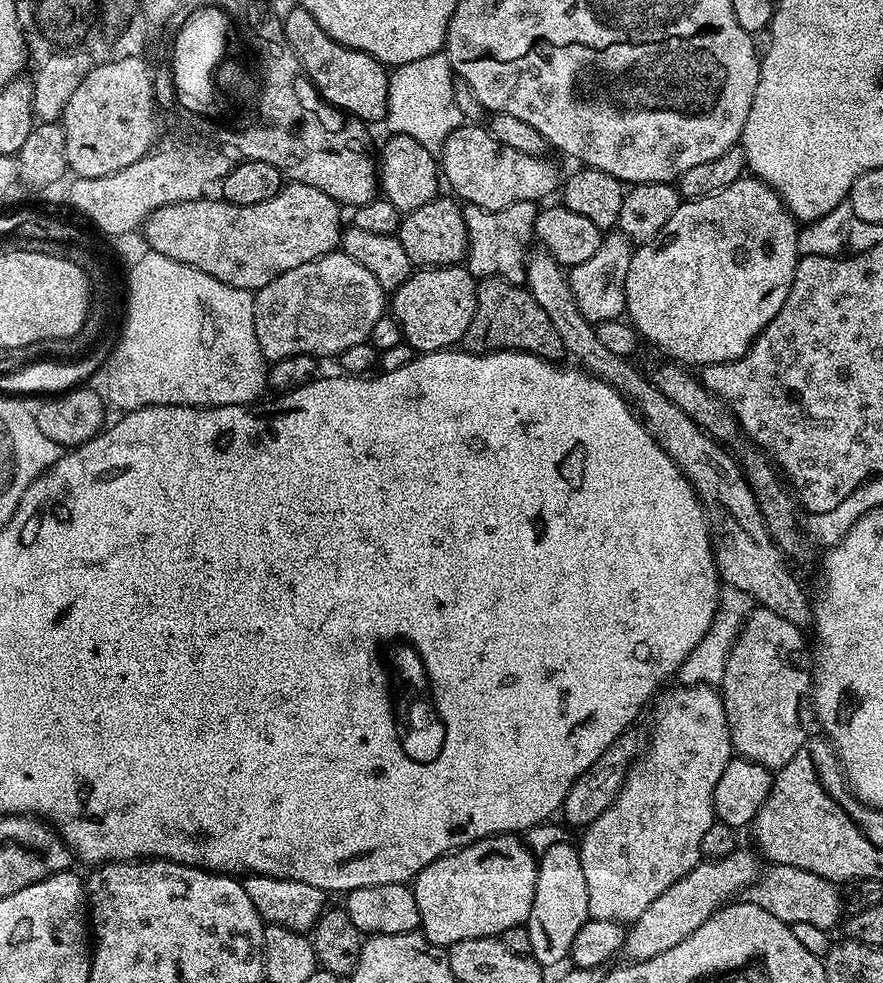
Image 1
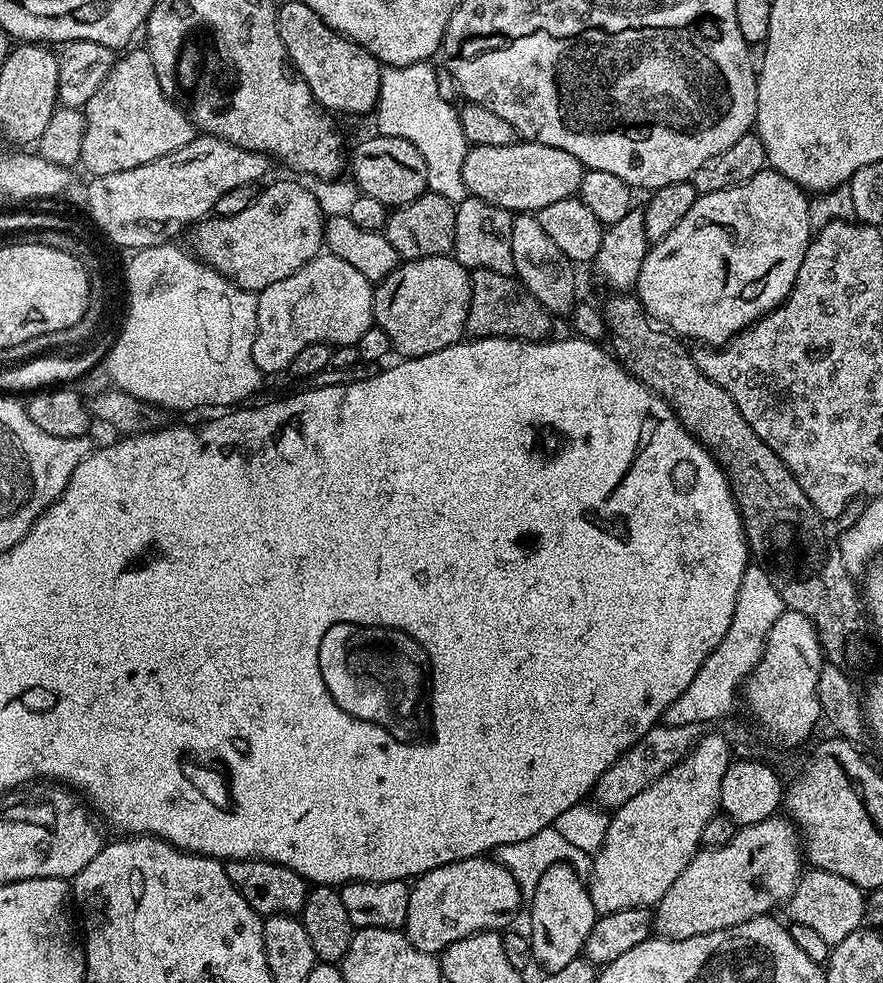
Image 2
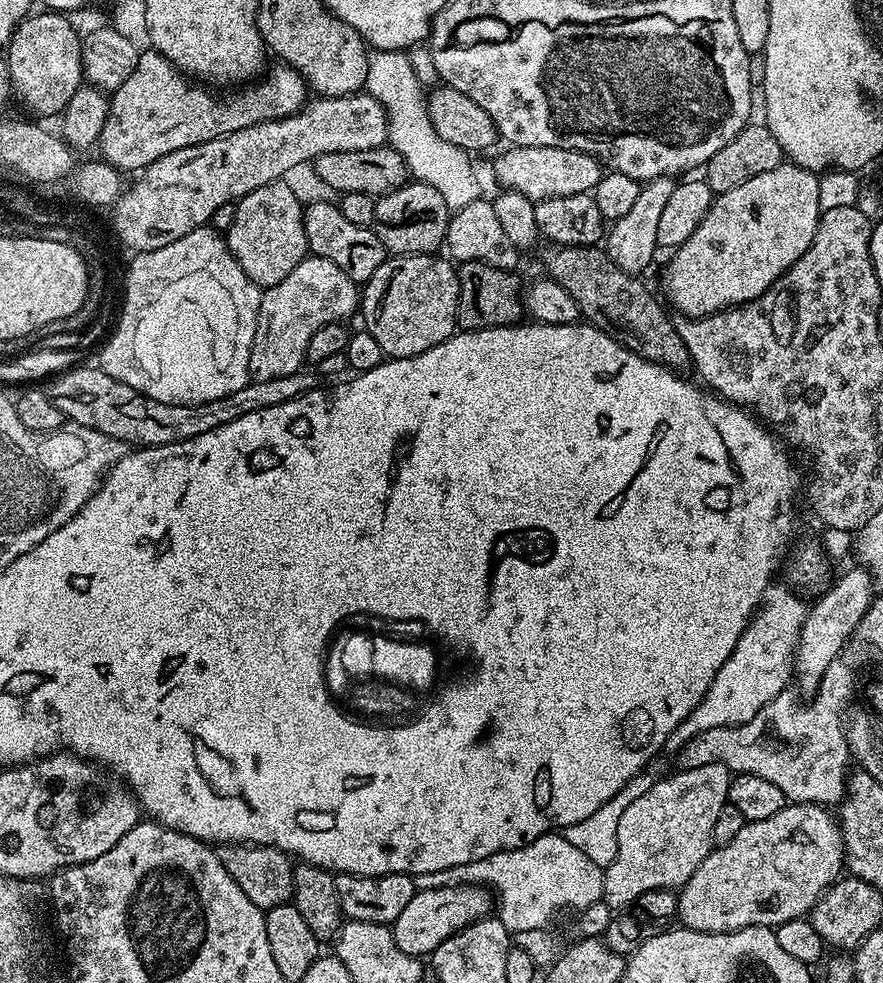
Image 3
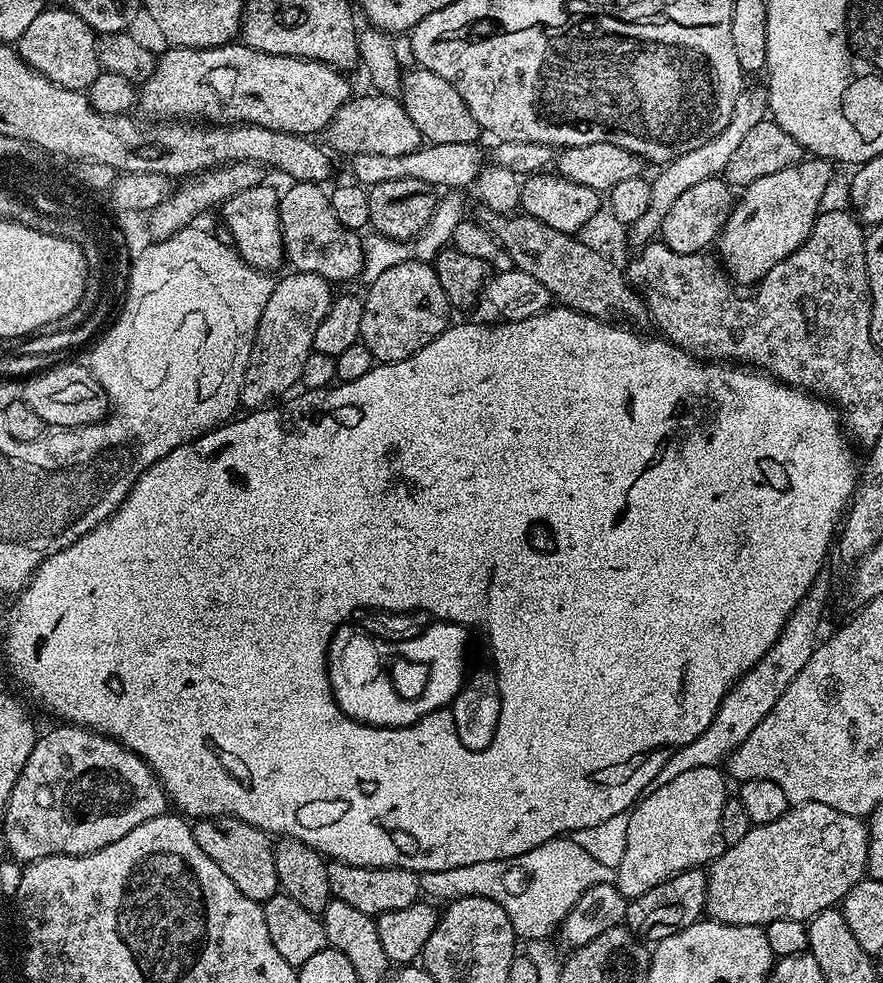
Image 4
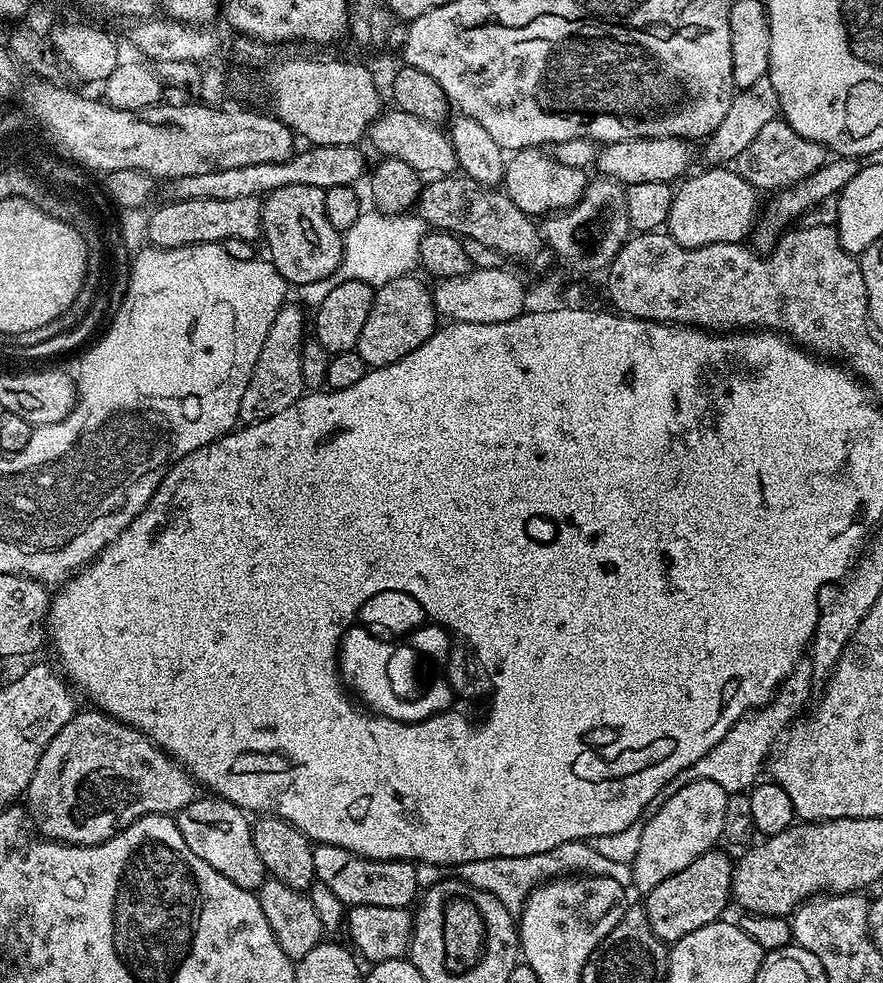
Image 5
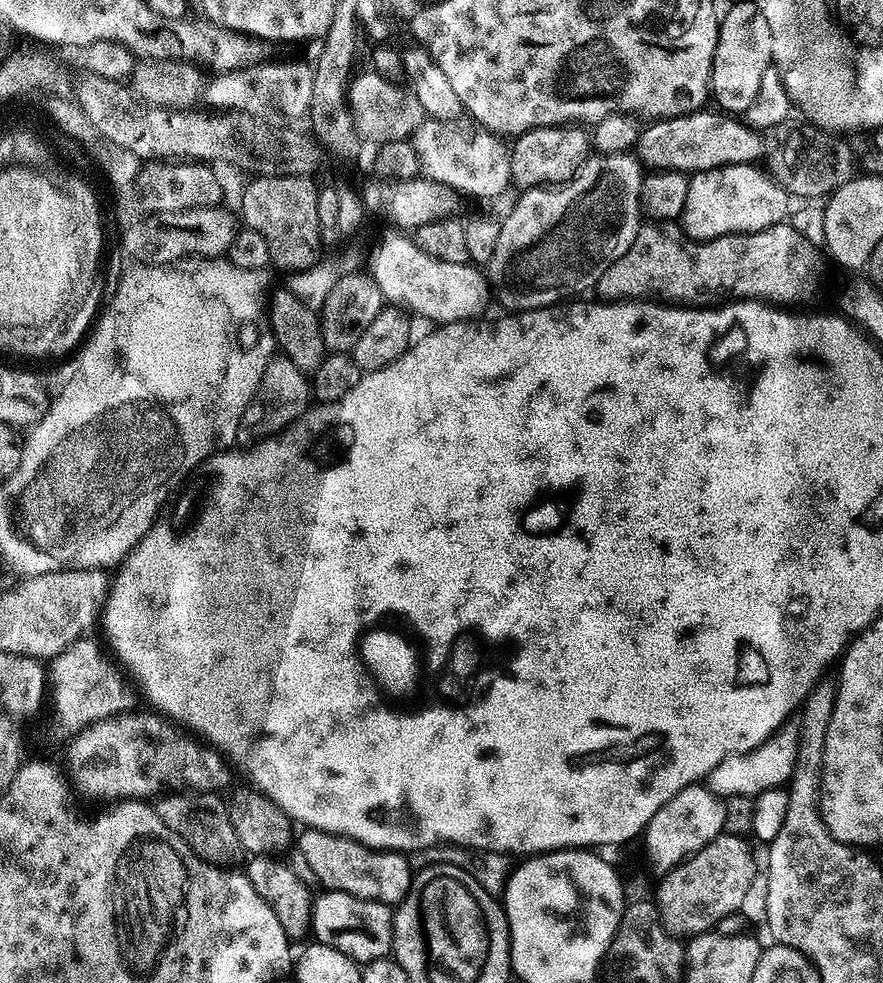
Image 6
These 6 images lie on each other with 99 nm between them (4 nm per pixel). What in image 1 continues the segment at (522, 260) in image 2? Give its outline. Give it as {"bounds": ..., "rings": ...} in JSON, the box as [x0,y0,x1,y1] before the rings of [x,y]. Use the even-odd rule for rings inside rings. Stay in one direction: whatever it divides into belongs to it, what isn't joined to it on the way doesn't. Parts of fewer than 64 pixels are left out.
{"bounds":[525,252,814,631],"rings":[[[544,252],[533,253],[527,262],[527,274],[525,276],[525,285],[532,297],[542,306],[543,310],[550,317],[550,322],[557,327],[558,334],[561,335],[565,353],[575,360],[585,371],[590,372],[593,376],[617,390],[630,404],[636,407],[637,413],[643,419],[648,428],[648,432],[670,455],[671,460],[683,470],[683,474],[692,484],[704,507],[705,516],[708,519],[709,527],[713,535],[717,538],[718,546],[716,553],[716,570],[720,575],[721,581],[729,588],[742,590],[743,593],[750,593],[755,603],[768,610],[773,610],[774,614],[785,618],[791,625],[800,631],[809,631],[814,624],[814,610],[810,605],[808,598],[797,580],[790,574],[786,563],[783,560],[782,553],[768,532],[764,524],[764,519],[760,514],[760,508],[749,484],[744,478],[739,461],[725,447],[712,437],[705,434],[692,419],[686,417],[678,406],[670,402],[661,391],[652,385],[649,377],[644,377],[631,365],[625,357],[612,354],[607,350],[602,342],[599,341],[595,325],[588,321],[578,310],[577,302],[574,301],[573,290],[568,282],[567,273],[563,265],[557,263],[552,256]]]}

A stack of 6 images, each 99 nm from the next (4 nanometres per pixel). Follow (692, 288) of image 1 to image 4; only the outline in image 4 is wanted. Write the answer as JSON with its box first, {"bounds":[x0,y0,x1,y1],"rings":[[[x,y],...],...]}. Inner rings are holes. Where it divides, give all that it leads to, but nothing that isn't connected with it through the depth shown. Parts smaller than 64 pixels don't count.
{"bounds":[718,158,832,285],"rings":[[[805,158],[786,170],[778,170],[778,174],[758,178],[758,182],[739,193],[718,241],[723,271],[737,285],[759,284],[770,270],[774,270],[774,266],[778,266],[778,262],[790,258],[790,254],[806,242],[816,217],[821,213],[822,193],[832,181],[832,168],[829,161]]]}

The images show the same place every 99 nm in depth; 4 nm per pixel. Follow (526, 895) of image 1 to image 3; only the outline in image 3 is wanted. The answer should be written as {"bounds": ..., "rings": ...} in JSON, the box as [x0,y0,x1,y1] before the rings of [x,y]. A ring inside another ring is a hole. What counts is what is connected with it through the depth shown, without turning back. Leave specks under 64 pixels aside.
{"bounds":[390,884,494,958],"rings":[[[459,884],[451,888],[444,886],[438,890],[418,890],[410,903],[398,914],[396,921],[390,925],[394,942],[398,942],[398,950],[402,954],[410,954],[417,958],[431,957],[432,951],[446,938],[458,934],[466,926],[485,919],[488,911],[493,911],[494,896],[489,889],[474,884]]]}

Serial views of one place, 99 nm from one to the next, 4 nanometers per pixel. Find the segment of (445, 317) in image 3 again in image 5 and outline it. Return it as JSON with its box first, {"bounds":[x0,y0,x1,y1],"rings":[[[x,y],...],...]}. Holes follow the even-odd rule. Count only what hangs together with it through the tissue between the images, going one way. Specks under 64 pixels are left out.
{"bounds":[354,274,438,369],"rings":[[[409,274],[394,278],[393,281],[388,281],[375,289],[376,297],[370,306],[370,315],[366,317],[366,326],[362,326],[362,334],[358,334],[358,342],[354,349],[368,363],[369,369],[390,366],[394,362],[406,358],[406,354],[418,350],[418,346],[422,346],[422,342],[429,340],[436,331],[438,313],[432,301],[432,288],[424,285],[417,276]]]}

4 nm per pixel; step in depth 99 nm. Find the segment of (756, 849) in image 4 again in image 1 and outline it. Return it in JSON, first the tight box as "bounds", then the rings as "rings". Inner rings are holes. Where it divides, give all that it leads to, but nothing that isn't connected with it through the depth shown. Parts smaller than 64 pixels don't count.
{"bounds":[623,850,758,962],"rings":[[[737,850],[721,860],[701,862],[681,880],[674,882],[670,890],[662,890],[662,894],[658,894],[658,898],[654,898],[654,902],[650,902],[650,906],[646,906],[646,910],[642,910],[640,917],[632,921],[627,929],[623,955],[628,955],[625,957],[632,962],[649,960],[670,950],[670,946],[678,946],[682,938],[690,938],[690,934],[694,934],[694,930],[698,930],[706,918],[710,918],[733,898],[739,897],[736,896],[739,892],[741,895],[756,881],[758,856],[755,851],[752,852]]]}

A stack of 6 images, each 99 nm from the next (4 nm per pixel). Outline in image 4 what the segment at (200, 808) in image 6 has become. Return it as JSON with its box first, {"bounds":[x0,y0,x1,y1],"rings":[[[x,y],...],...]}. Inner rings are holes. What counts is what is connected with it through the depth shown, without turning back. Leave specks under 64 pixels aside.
{"bounds":[192,816,280,902],"rings":[[[205,816],[192,824],[194,842],[202,849],[202,854],[210,858],[246,894],[246,898],[257,902],[269,900],[280,892],[278,869],[274,866],[274,840],[261,828],[250,826],[233,816]]]}

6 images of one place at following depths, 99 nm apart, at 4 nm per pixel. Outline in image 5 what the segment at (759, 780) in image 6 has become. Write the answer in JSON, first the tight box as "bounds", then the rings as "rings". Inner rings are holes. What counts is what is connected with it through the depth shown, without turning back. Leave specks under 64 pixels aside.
{"bounds":[675,658,814,793],"rings":[[[801,658],[796,664],[796,669],[777,688],[770,703],[749,712],[740,719],[718,742],[718,746],[714,746],[714,750],[710,750],[705,756],[698,758],[698,762],[694,762],[686,770],[677,774],[675,783],[681,785],[689,784],[691,780],[709,780],[718,782],[718,786],[722,786],[722,790],[726,793],[747,793],[761,779],[774,745],[785,735],[789,725],[801,715],[800,710],[807,702],[812,687],[814,687],[812,661]]]}

